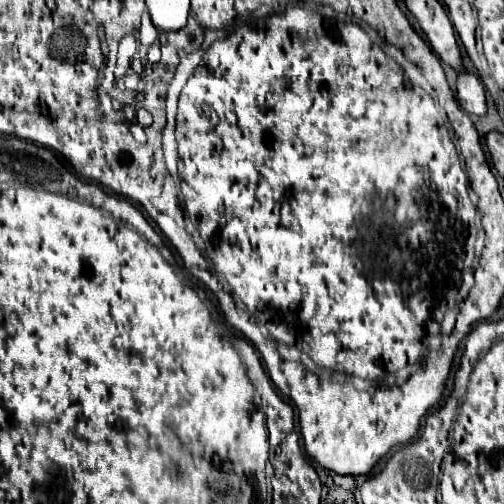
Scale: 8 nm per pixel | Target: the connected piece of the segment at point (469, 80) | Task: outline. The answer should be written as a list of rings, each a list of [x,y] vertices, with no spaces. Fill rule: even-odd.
[[[463,70],[457,76],[457,86],[455,86],[455,96],[459,106],[467,112],[467,114],[477,114],[483,116],[487,112],[487,102],[485,102],[485,86],[481,84],[481,80]]]

